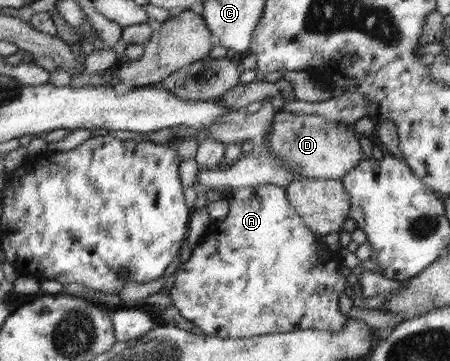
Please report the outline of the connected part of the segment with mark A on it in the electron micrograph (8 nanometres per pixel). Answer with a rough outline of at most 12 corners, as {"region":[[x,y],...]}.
{"region":[[274,184],[230,190],[172,305],[239,339],[347,324]]}

